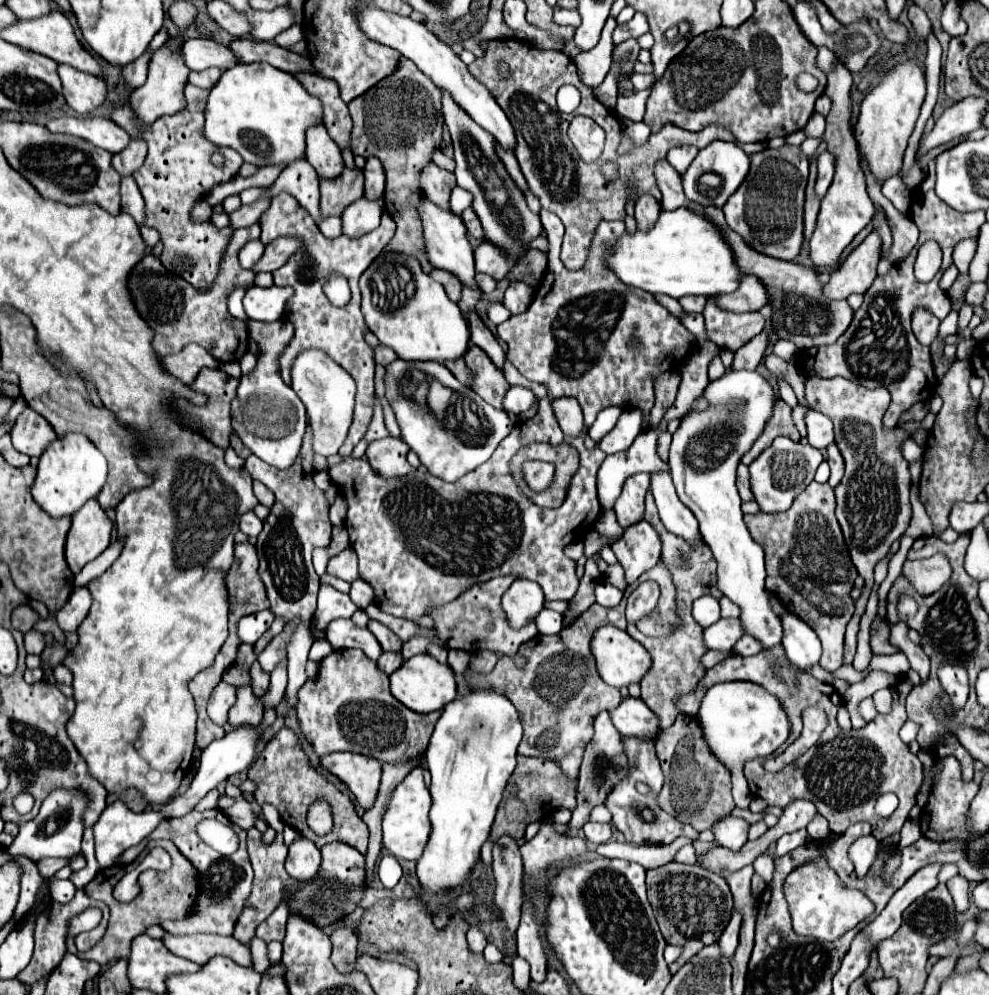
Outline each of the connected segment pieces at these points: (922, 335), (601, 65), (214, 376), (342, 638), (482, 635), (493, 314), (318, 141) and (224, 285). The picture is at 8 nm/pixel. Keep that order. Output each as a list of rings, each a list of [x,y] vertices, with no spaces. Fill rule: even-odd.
[[[915,308],[913,316],[911,316],[911,322],[913,322],[915,338],[923,346],[929,346],[933,342],[933,338],[937,336],[937,328],[939,328],[937,316],[933,316],[927,308]]]
[[[611,16],[603,28],[599,44],[595,48],[591,48],[589,52],[581,52],[573,58],[579,76],[583,78],[583,82],[589,88],[595,88],[599,82],[603,82],[611,68],[611,52],[615,46],[611,40],[611,32],[615,28],[617,28],[617,20]]]
[[[203,368],[199,372],[199,376],[195,378],[195,382],[191,384],[191,388],[199,394],[207,396],[207,404],[203,406],[195,406],[187,400],[177,400],[177,396],[167,404],[167,412],[173,420],[177,420],[177,424],[181,424],[183,428],[189,428],[197,434],[201,434],[205,440],[209,440],[211,444],[219,446],[219,448],[227,448],[229,446],[229,434],[231,434],[231,416],[229,416],[229,404],[235,396],[235,390],[239,386],[239,380],[227,376],[223,370],[211,370],[211,368]]]
[[[337,618],[327,626],[327,640],[335,650],[361,648],[371,660],[377,660],[383,652],[377,638],[367,630],[353,624],[351,618]]]
[[[499,576],[499,578],[487,580],[485,584],[477,584],[477,588],[471,588],[469,592],[465,592],[461,600],[453,600],[441,608],[431,610],[429,616],[433,618],[435,634],[433,636],[413,636],[409,642],[403,644],[403,650],[401,650],[403,658],[409,660],[415,654],[427,652],[429,644],[437,644],[447,650],[465,650],[469,654],[475,654],[477,650],[491,650],[499,656],[503,654],[515,656],[517,648],[537,634],[537,628],[535,628],[535,622],[527,624],[521,630],[513,630],[509,628],[509,624],[505,624],[505,616],[501,612],[499,602],[511,584],[513,584],[513,576]]]
[[[491,304],[489,310],[487,310],[487,316],[489,316],[489,320],[493,324],[501,324],[501,322],[505,322],[511,316],[511,312],[505,310],[501,304]]]
[[[315,124],[307,130],[305,158],[319,176],[339,176],[343,168],[341,150],[333,138],[329,138],[329,132],[323,124]]]
[[[253,224],[249,228],[233,230],[233,236],[231,236],[231,240],[229,240],[229,244],[223,252],[223,258],[221,258],[219,274],[215,276],[209,290],[193,288],[181,276],[169,272],[159,262],[159,258],[151,256],[151,254],[143,256],[143,260],[137,262],[137,266],[129,274],[127,288],[129,288],[129,294],[133,298],[133,304],[135,304],[137,312],[155,332],[153,348],[155,348],[157,354],[161,354],[161,356],[177,354],[183,346],[195,342],[195,344],[203,346],[211,356],[215,356],[215,360],[219,360],[219,362],[241,360],[241,356],[247,352],[249,332],[245,328],[245,322],[233,318],[227,312],[225,300],[227,300],[229,288],[233,288],[233,284],[253,286],[253,276],[255,274],[249,272],[249,270],[243,270],[239,266],[237,254],[249,240],[257,240],[259,232],[261,232],[259,224]]]

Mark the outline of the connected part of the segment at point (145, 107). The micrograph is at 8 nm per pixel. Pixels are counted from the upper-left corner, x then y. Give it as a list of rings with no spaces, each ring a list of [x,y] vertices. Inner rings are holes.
[[[161,46],[151,62],[149,62],[149,76],[147,76],[147,82],[133,90],[131,94],[131,110],[135,112],[137,120],[141,124],[153,124],[159,116],[165,116],[165,114],[175,114],[179,112],[181,108],[185,108],[185,96],[183,96],[183,88],[187,84],[187,74],[189,70],[185,68],[185,64],[181,64],[181,52],[169,52],[165,46]]]

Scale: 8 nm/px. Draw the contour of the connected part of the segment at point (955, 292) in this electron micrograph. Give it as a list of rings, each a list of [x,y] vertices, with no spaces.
[[[965,272],[965,274],[961,274],[957,280],[955,280],[955,284],[949,288],[949,298],[951,298],[951,306],[955,308],[955,304],[957,304],[957,300],[967,292],[967,288],[971,286],[973,282],[971,282],[971,278],[969,278],[969,272]]]

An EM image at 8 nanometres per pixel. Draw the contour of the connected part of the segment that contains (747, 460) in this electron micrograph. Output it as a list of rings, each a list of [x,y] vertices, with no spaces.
[[[777,400],[775,406],[773,406],[773,416],[769,418],[763,434],[753,442],[753,446],[749,448],[749,452],[743,456],[743,464],[751,464],[777,436],[787,436],[791,440],[799,440],[799,432],[795,430],[793,426],[793,420],[791,420],[791,408],[783,402],[783,400]]]

